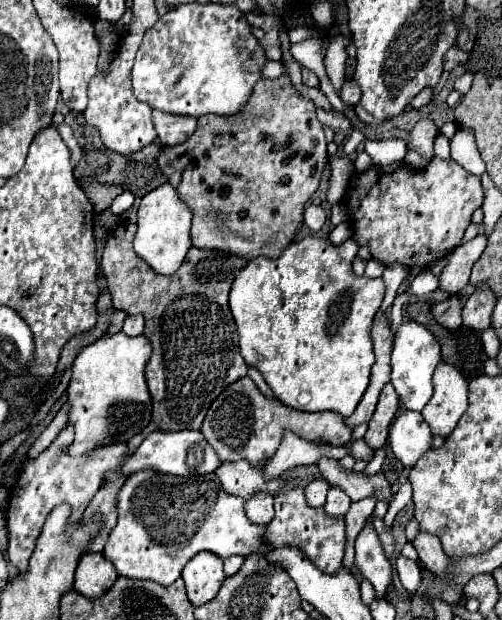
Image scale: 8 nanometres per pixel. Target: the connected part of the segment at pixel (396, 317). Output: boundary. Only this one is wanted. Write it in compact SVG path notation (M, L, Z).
M405 291L403 295L399 295L399 297L395 299L393 307L391 307L391 315L389 315L389 319L391 319L391 335L393 335L393 339L395 339L395 327L401 325L401 321L403 321L401 307L403 307L403 303L407 303L407 299L409 299L409 291Z

